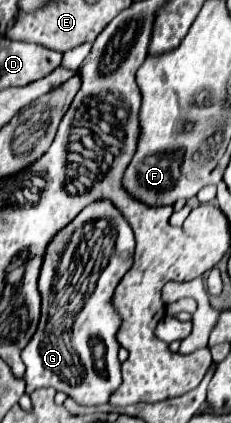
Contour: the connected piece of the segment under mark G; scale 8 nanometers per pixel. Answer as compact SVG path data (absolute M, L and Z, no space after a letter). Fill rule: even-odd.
M94 202L86 206L66 228L56 234L46 250L40 272L40 326L22 350L22 360L26 364L26 394L36 388L52 386L66 392L78 404L98 406L106 404L120 388L120 346L116 344L120 316L112 304L112 294L120 282L120 276L124 276L132 266L132 252L132 228L110 202ZM94 340L102 342L102 358L96 358Z

